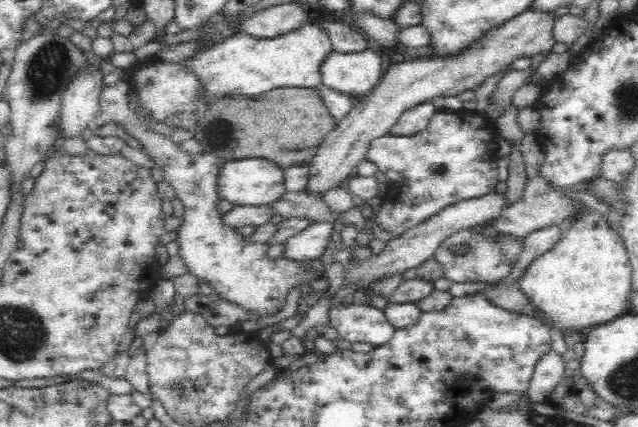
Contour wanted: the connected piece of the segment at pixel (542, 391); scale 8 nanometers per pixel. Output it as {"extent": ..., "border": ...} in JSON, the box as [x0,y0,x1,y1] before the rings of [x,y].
{"extent":[527,351,565,407],"border":[[[555,351],[543,355],[537,361],[527,392],[534,407],[547,402],[548,396],[552,395],[557,384],[563,380],[565,368],[563,357]]]}

